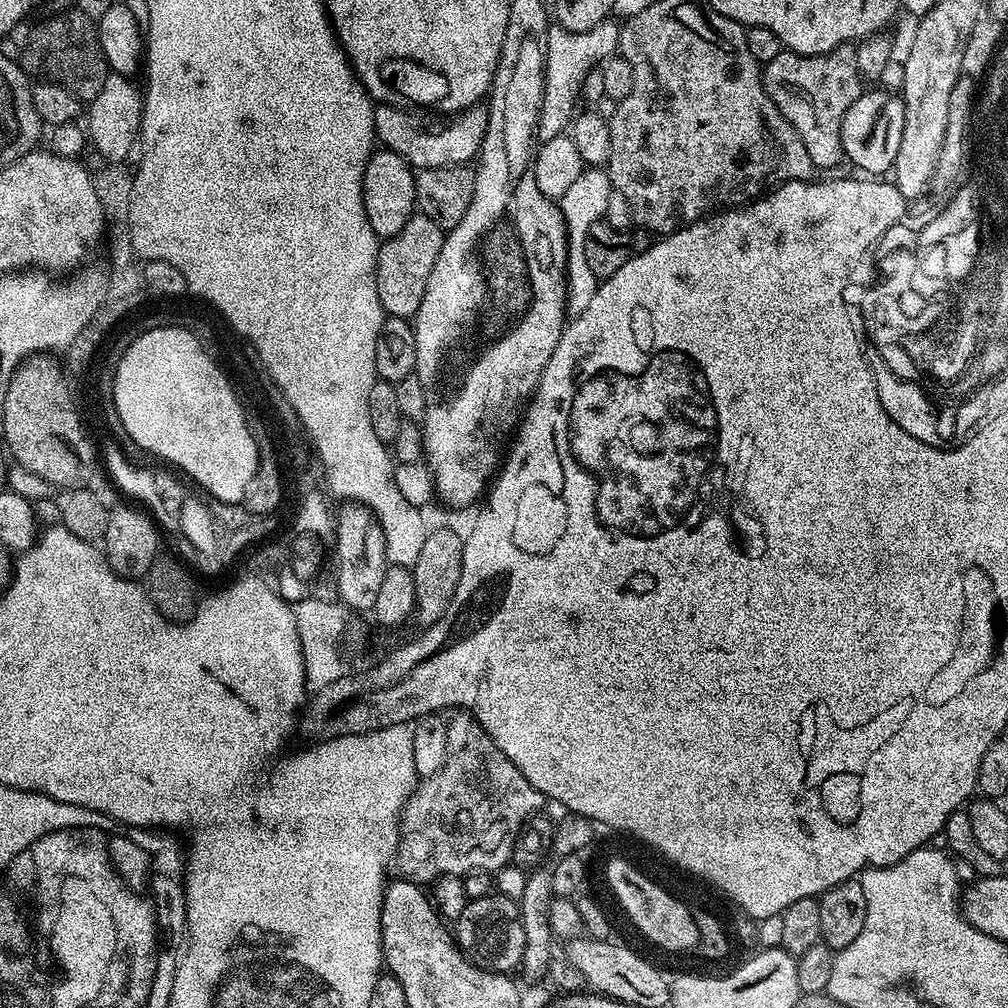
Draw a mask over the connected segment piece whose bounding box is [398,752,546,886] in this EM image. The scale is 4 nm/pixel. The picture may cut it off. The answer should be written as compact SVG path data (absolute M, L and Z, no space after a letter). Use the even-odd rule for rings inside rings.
M446 752L442 770L423 777L413 787L400 813L399 875L413 884L428 886L442 876L463 878L469 872L499 872L509 863L516 835L525 827L523 822L518 822L520 814L531 821L535 812L546 804L546 797L529 780L516 778L516 788L508 788L512 800L506 802L506 808L516 810L516 822L494 822L486 800L480 800L478 780L474 780L474 774L464 772L454 754L460 752ZM514 794L518 796L516 800Z

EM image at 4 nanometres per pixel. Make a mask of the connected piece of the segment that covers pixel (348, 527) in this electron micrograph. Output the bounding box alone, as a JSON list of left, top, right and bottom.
[334,502,388,611]

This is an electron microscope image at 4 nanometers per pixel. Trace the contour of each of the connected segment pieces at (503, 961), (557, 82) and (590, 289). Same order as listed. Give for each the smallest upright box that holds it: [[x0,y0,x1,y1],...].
[[452,892,525,974],[535,18,619,143],[558,170,613,313]]

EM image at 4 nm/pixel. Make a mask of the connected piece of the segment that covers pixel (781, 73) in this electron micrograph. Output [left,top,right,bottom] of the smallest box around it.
[762,46,862,169]

